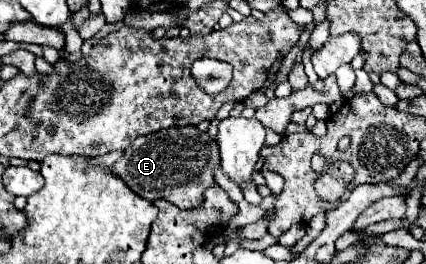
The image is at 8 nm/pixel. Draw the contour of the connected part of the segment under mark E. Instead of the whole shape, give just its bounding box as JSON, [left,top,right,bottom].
[109,127,219,209]

